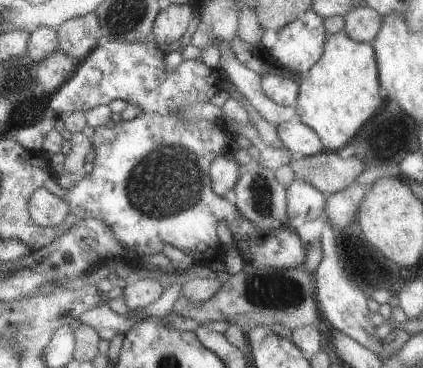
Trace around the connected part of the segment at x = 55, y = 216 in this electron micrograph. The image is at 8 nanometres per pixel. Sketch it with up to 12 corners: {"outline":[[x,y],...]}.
{"outline":[[36,189],[28,215],[40,227],[68,217],[68,203],[48,189]]}

